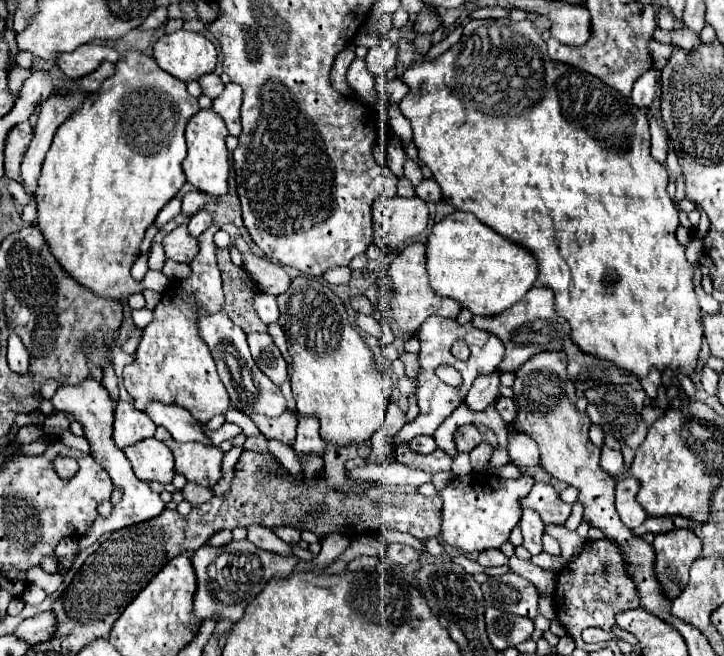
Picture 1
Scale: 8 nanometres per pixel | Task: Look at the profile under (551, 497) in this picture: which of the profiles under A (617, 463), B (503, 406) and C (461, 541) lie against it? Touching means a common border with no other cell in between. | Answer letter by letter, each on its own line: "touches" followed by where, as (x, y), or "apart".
A: apart
B: apart
C: touches (524, 496)

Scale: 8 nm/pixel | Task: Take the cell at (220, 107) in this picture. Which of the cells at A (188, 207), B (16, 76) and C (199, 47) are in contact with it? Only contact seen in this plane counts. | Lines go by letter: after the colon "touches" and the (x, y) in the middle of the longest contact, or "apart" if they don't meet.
A: apart
B: apart
C: apart

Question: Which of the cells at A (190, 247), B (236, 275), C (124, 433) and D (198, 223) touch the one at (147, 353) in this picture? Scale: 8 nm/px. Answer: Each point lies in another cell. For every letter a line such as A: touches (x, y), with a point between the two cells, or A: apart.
A: touches (198, 250)
B: touches (221, 278)
C: touches (136, 408)
D: touches (205, 230)

